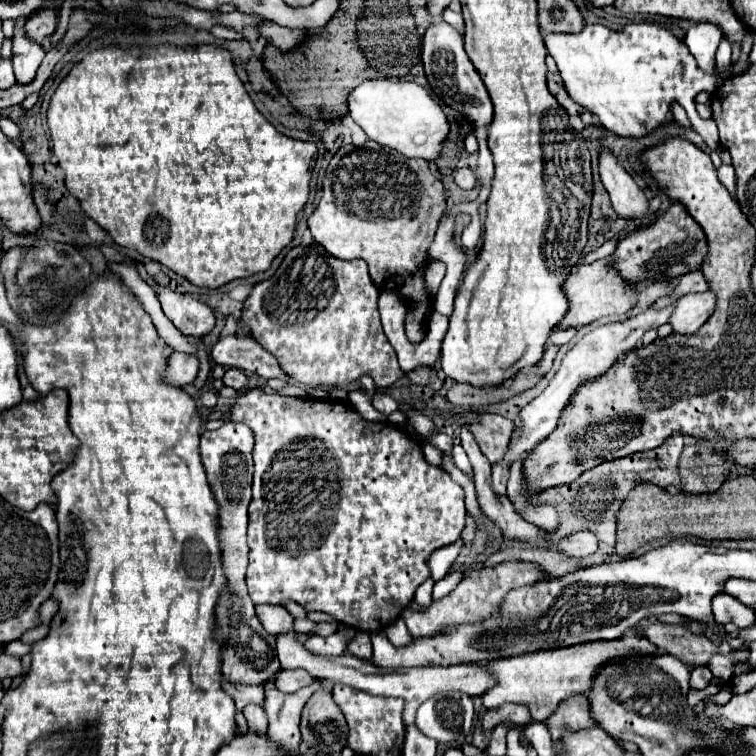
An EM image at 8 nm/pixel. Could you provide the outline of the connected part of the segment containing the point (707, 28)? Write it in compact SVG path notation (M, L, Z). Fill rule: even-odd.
M695 23L685 35L685 45L697 59L699 69L703 69L705 73L715 73L715 51L721 39L721 29L711 23Z

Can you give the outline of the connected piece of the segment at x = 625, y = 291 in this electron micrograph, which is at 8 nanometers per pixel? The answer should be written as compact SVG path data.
M601 259L601 261L595 261L591 265L573 267L571 273L567 275L567 279L563 281L561 289L567 297L567 301L569 301L569 309L563 315L563 321L555 329L569 329L569 327L579 329L579 327L589 325L589 323L601 319L601 317L615 315L615 313L625 313L637 303L635 293L633 293L635 287L623 283L623 279L613 269L609 259Z

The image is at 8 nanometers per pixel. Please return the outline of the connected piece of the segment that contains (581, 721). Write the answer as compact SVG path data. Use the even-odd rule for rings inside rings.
M571 695L565 701L561 701L561 705L557 707L557 711L547 719L551 737L553 737L553 751L557 753L557 741L561 739L559 735L563 733L565 727L571 729L585 729L595 725L595 719L589 713L589 705L587 699L583 695Z

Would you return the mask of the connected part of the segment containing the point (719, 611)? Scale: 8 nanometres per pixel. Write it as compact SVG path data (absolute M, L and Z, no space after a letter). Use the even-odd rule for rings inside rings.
M717 593L713 597L711 609L713 609L715 621L721 625L735 623L737 627L749 627L755 623L755 611L725 593Z

